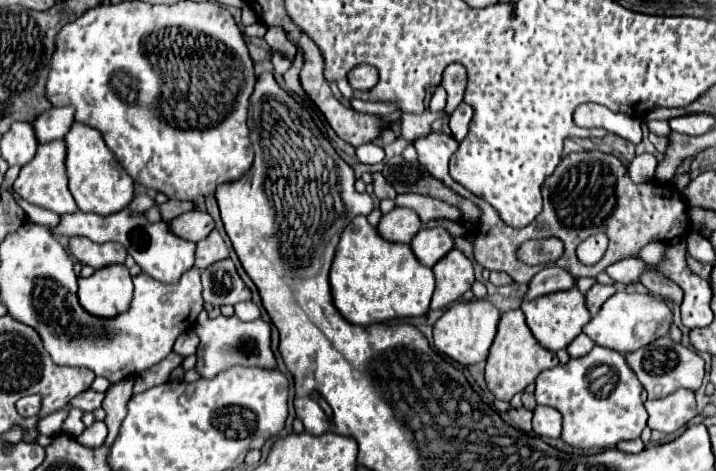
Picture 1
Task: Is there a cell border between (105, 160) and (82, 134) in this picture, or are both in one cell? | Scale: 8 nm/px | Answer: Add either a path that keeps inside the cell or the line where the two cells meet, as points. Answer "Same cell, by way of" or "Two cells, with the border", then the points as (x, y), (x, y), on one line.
Same cell, by way of (88, 152)

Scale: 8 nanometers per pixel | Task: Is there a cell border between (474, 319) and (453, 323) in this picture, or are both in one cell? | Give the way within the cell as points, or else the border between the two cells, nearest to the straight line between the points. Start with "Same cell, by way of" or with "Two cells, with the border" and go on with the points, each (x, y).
Same cell, by way of (470, 330)

